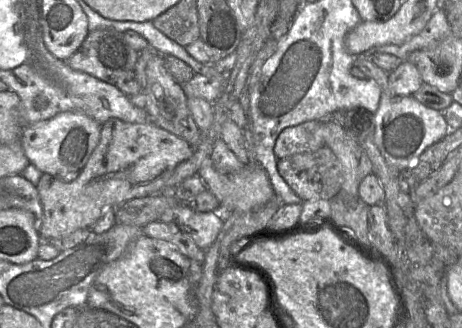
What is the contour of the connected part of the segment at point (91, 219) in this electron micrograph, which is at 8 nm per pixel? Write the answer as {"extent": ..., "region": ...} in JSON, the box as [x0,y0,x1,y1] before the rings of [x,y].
{"extent":[36,118,192,242],"region":[[[117,118],[109,119],[102,124],[99,143],[74,180],[66,182],[56,176],[44,173],[37,183],[36,189],[43,207],[39,228],[42,242],[62,237],[78,229],[90,229],[107,208],[116,208],[133,198],[164,193],[166,181],[175,167],[191,156],[192,146],[190,144],[151,121],[128,123]]]}

